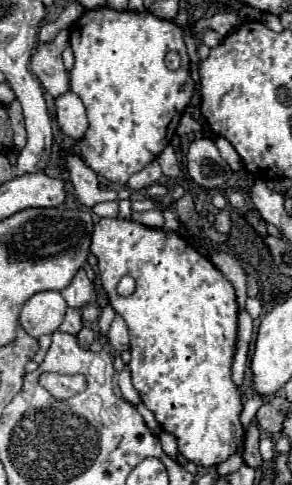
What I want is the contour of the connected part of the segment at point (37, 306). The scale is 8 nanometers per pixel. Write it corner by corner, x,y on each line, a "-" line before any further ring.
38,292
22,306
20,324
34,338
52,334
62,324
66,308
68,304
58,292

